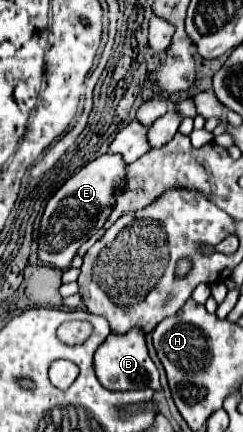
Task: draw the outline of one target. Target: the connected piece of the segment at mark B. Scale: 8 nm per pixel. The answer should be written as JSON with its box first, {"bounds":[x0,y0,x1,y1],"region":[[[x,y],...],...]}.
{"bounds":[94,327,159,391],"region":[[[137,327],[129,329],[123,335],[109,333],[109,337],[94,354],[94,368],[101,385],[111,391],[127,391],[127,389],[143,389],[143,387],[151,387],[153,391],[159,389],[159,371],[147,353],[145,331]]]}

